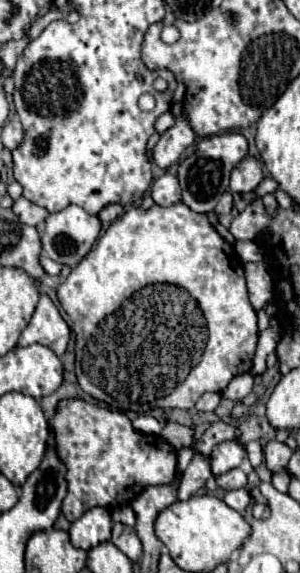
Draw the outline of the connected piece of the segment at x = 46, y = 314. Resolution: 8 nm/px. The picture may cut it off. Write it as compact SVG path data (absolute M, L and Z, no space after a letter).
M42 294L40 302L36 306L36 312L30 320L30 324L26 326L26 330L20 336L20 346L30 346L34 342L48 346L56 356L62 356L66 352L70 340L70 328L68 324L62 320L58 308L54 306L54 302Z

